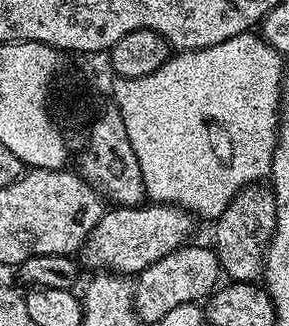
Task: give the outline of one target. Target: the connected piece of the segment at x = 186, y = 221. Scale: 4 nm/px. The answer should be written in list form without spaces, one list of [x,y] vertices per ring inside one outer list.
[[[147,202],[136,208],[111,207],[103,213],[100,222],[86,239],[86,260],[92,267],[98,268],[94,270],[137,274],[152,266],[152,262],[183,247],[194,232],[194,223],[195,217],[177,204]]]

